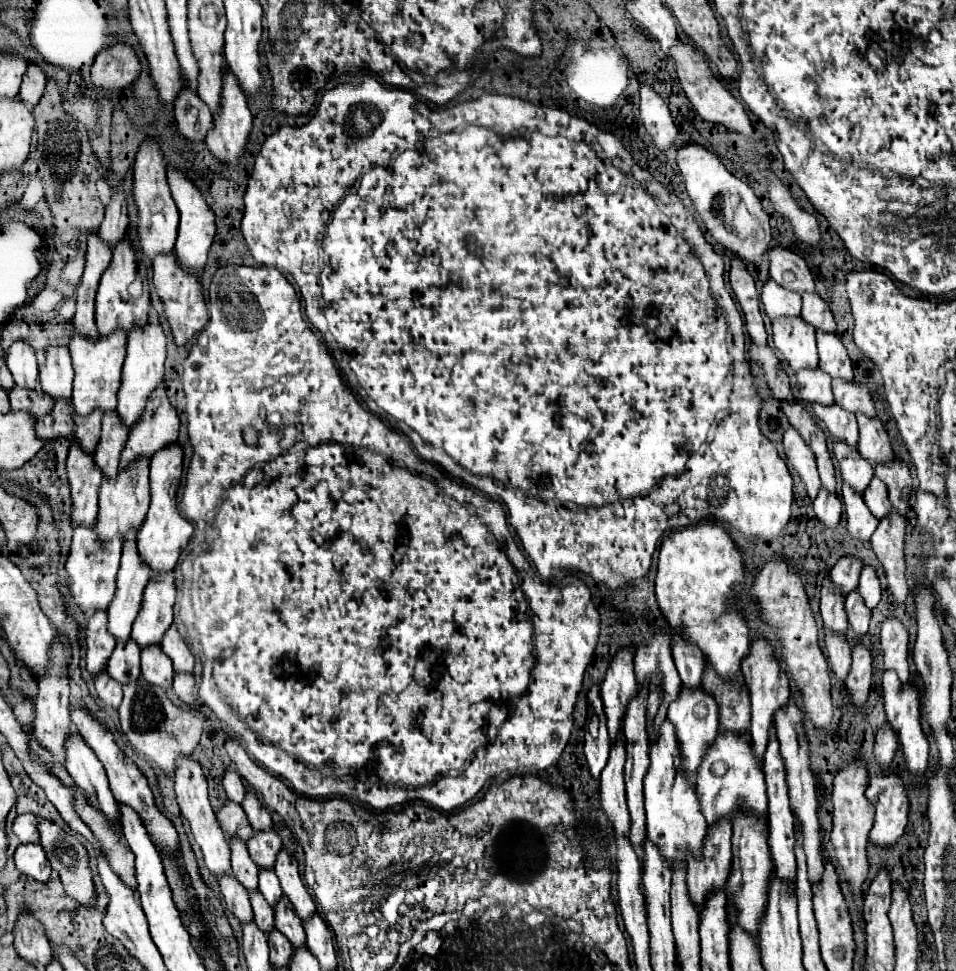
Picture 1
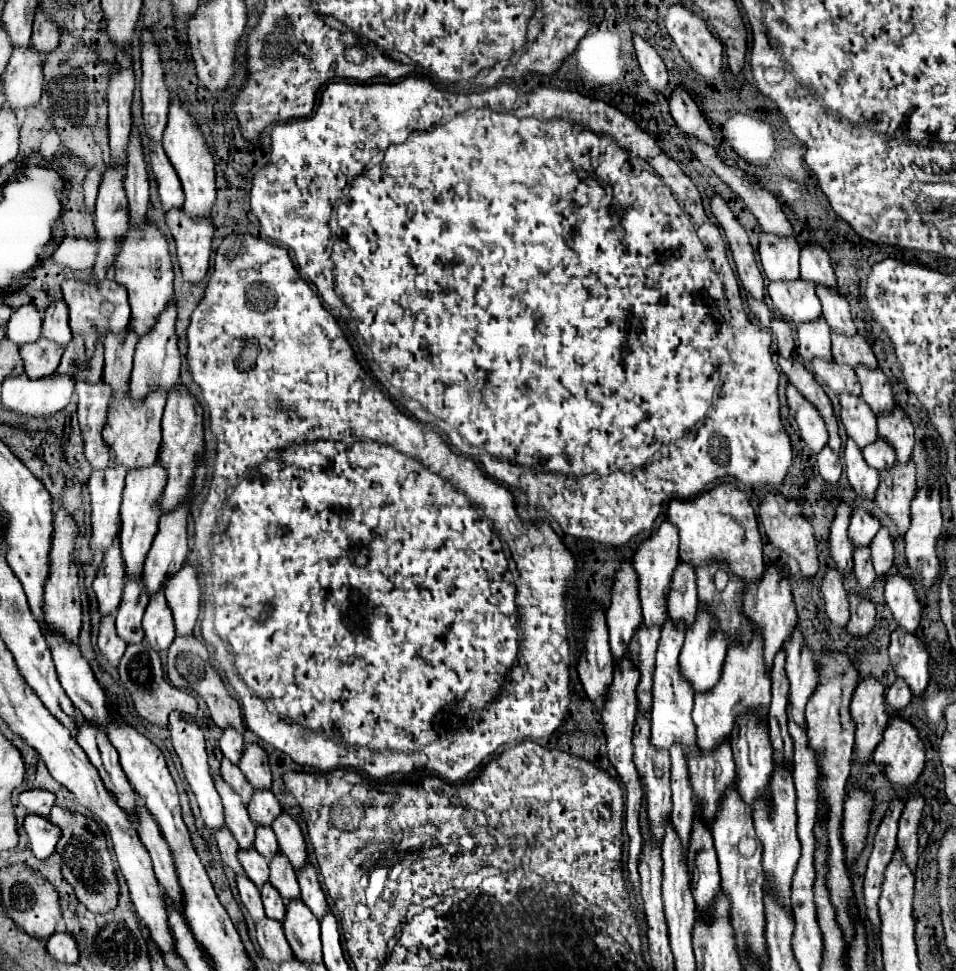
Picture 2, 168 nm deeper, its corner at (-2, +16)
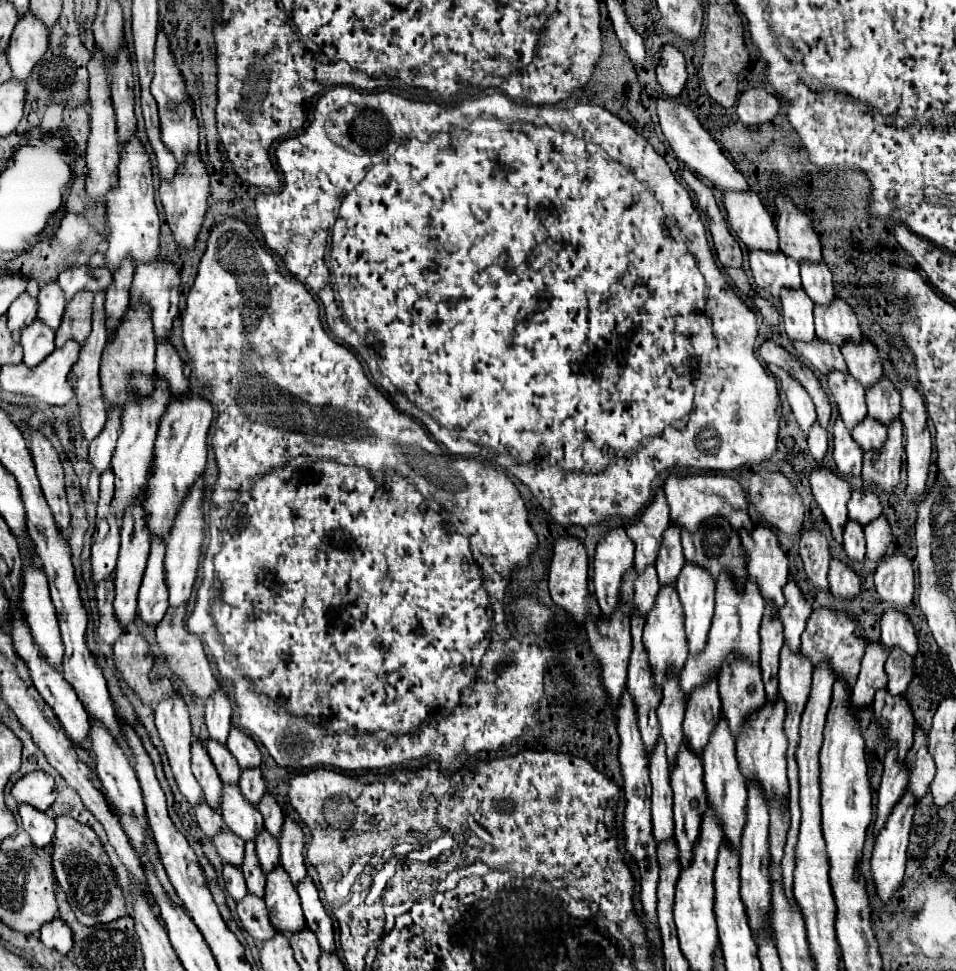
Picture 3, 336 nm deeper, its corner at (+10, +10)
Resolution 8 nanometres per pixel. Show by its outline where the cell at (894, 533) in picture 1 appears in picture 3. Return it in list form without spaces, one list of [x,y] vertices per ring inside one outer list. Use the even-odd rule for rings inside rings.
[[[896,422],[888,428],[888,440],[878,452],[864,454],[862,480],[874,486],[880,486],[886,494],[892,494],[900,482],[902,466],[902,424]]]

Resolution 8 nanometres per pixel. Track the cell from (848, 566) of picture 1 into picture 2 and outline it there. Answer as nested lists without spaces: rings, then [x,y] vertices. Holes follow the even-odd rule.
[[[856,508],[850,522],[850,540],[852,546],[870,546],[874,534],[880,530],[880,520],[864,508]]]

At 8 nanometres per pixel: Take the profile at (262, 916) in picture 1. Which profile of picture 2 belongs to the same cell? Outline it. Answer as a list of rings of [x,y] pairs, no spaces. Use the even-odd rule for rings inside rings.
[[[246,848],[246,850],[238,850],[238,860],[244,868],[244,872],[248,874],[248,878],[262,888],[264,882],[268,882],[268,860],[264,856],[260,856],[256,852],[256,848]]]

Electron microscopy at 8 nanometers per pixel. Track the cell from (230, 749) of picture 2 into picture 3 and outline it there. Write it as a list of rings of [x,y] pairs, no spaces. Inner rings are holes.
[[[216,690],[216,694],[212,694],[206,702],[206,726],[212,740],[226,744],[230,734],[230,716],[232,706],[228,694],[224,690]]]

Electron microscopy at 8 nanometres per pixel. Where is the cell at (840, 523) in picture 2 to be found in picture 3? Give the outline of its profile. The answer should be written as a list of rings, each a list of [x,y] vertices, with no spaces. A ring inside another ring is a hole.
[[[818,468],[810,474],[812,494],[816,504],[820,506],[830,530],[832,538],[840,544],[842,530],[846,526],[846,502],[850,498],[850,486],[846,480],[832,474],[828,468]]]

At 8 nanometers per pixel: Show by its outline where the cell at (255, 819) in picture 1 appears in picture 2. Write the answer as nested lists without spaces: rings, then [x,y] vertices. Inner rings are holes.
[[[246,744],[244,756],[240,758],[238,766],[256,790],[270,790],[272,774],[270,774],[268,754],[258,744]]]

